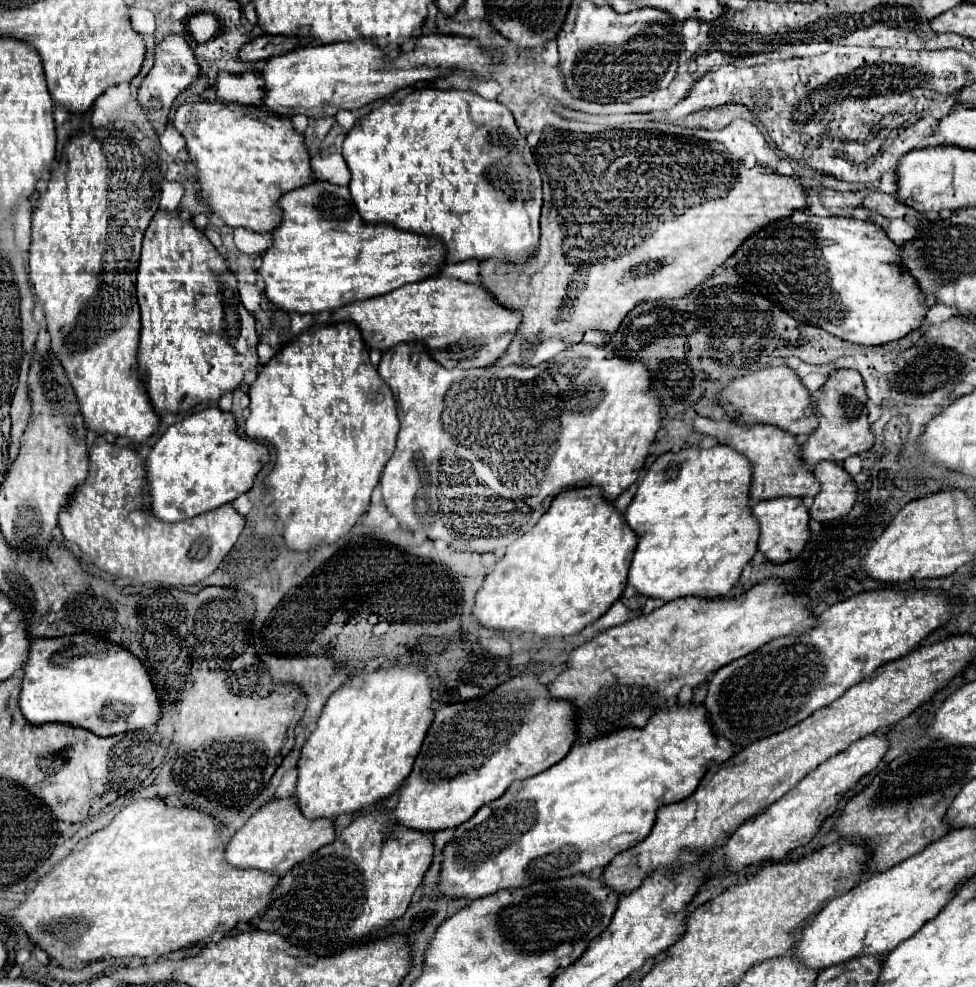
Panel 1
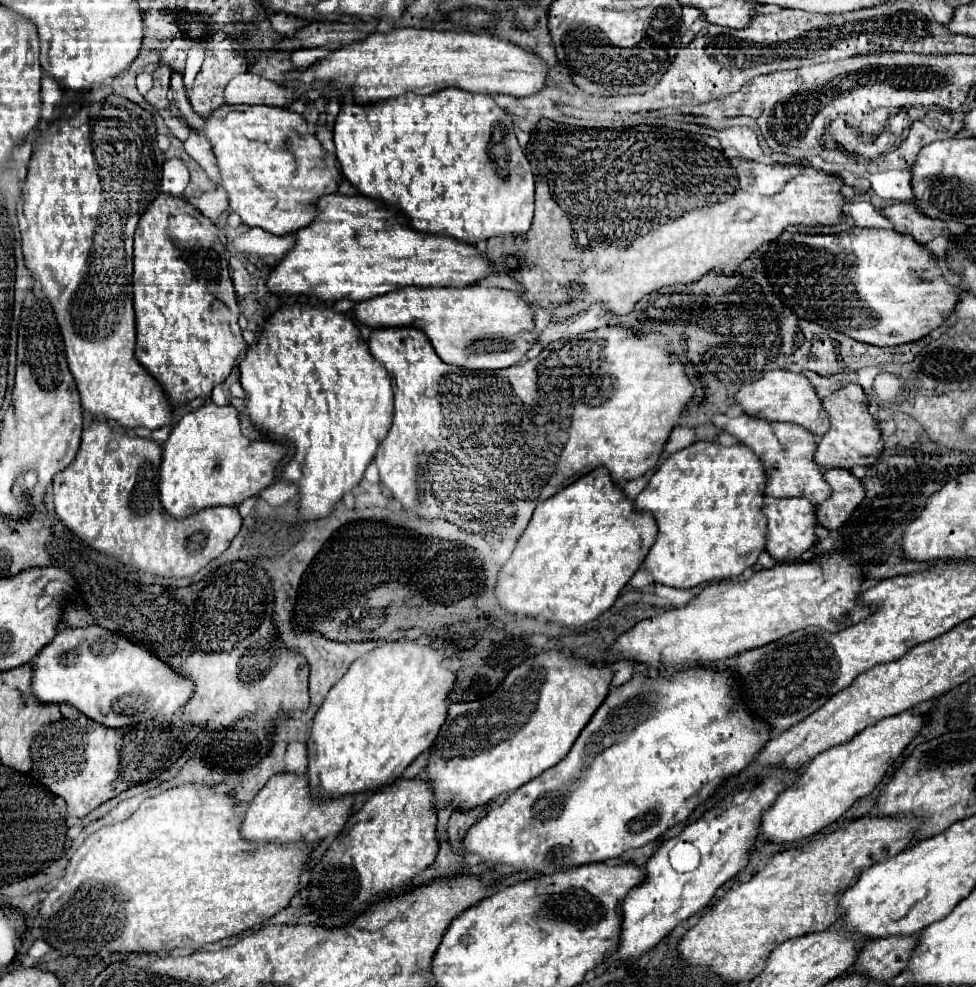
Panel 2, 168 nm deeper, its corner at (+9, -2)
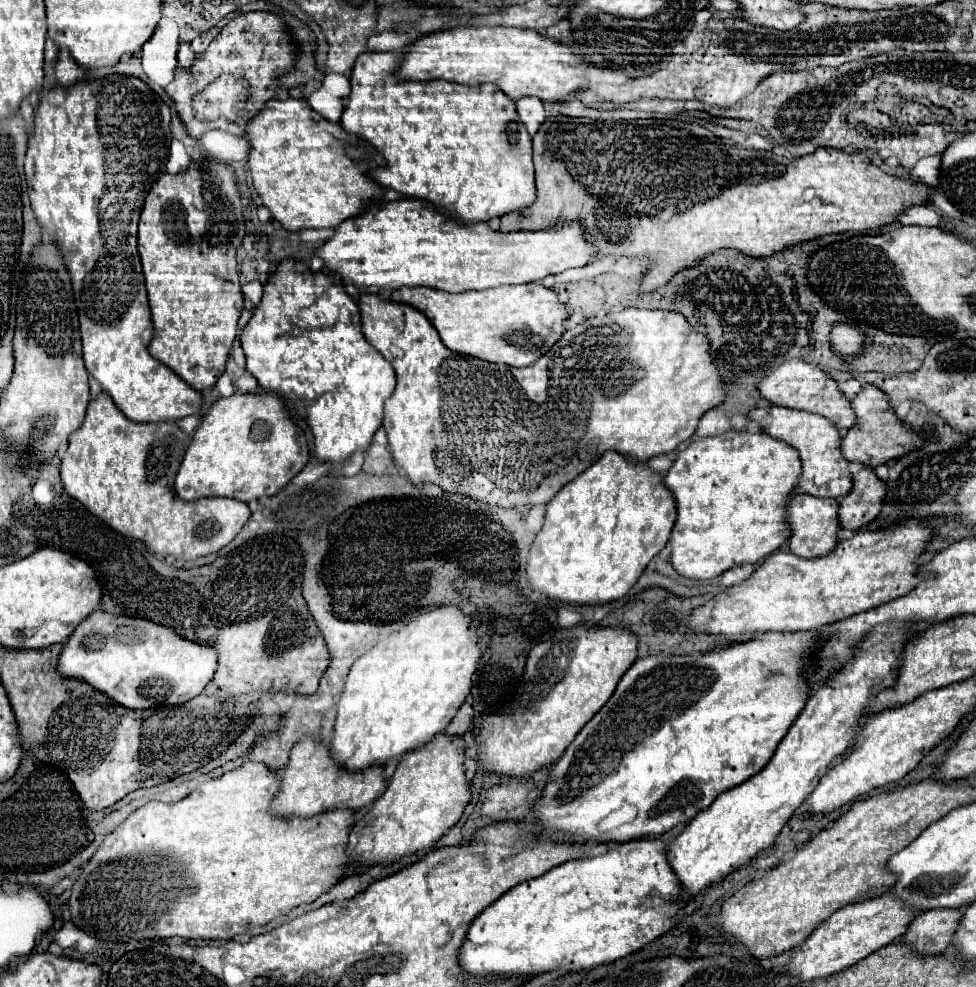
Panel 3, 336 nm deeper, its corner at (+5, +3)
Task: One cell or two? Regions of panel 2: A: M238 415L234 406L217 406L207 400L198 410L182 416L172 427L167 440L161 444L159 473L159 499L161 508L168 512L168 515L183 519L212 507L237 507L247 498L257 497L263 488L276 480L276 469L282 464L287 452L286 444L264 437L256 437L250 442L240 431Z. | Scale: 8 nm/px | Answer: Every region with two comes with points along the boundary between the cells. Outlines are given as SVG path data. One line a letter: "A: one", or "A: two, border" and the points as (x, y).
A: one

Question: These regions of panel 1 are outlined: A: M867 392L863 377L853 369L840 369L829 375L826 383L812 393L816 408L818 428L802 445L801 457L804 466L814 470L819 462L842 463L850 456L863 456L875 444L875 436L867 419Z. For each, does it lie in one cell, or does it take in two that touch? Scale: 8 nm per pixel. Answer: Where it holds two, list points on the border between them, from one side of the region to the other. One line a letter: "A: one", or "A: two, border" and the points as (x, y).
A: one

